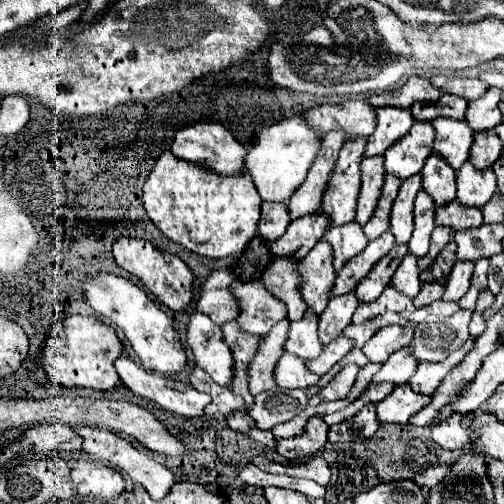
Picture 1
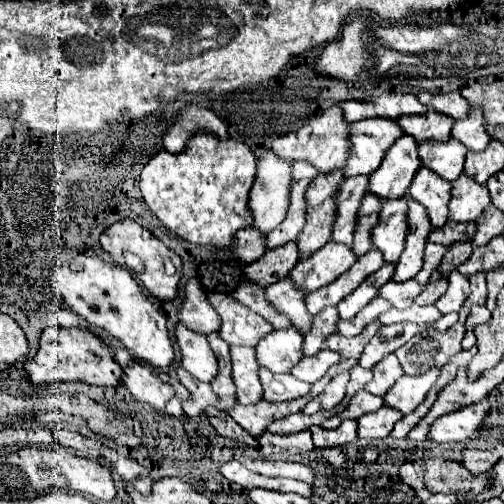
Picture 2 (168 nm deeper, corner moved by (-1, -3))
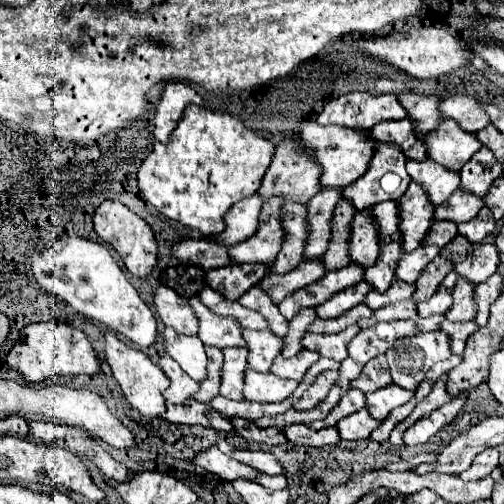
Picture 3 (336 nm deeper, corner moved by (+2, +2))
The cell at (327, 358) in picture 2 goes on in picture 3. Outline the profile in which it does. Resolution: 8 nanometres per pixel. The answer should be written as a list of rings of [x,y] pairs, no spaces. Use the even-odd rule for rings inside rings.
[[[301,350],[299,354],[295,354],[293,358],[277,358],[271,366],[271,374],[279,376],[279,378],[289,378],[295,382],[301,382],[301,378],[305,376],[305,370],[317,362],[317,354],[313,354],[311,350]]]

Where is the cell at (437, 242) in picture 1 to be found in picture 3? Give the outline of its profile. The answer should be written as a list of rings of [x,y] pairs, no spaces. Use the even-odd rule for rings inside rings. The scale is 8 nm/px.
[[[419,246],[417,250],[413,250],[411,254],[405,254],[397,268],[395,268],[395,280],[407,282],[407,284],[415,284],[417,274],[421,274],[421,270],[439,254],[437,246]]]

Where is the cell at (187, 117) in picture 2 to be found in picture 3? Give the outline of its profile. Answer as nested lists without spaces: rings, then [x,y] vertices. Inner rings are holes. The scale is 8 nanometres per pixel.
[[[167,82],[161,100],[157,104],[157,112],[155,112],[155,130],[153,136],[159,142],[167,142],[171,132],[175,130],[177,122],[183,116],[183,110],[187,104],[203,104],[201,96],[183,82]]]

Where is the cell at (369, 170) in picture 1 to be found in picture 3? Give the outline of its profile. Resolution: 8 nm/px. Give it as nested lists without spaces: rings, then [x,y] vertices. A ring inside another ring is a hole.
[[[321,190],[307,202],[307,246],[303,252],[305,260],[315,260],[325,254],[329,246],[329,218],[333,216],[333,206],[341,200],[341,190]]]

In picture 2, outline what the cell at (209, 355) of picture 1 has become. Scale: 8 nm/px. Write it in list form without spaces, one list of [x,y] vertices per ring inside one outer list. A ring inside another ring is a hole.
[[[176,325],[176,339],[182,353],[182,367],[200,381],[210,383],[218,375],[218,359],[210,349],[206,335],[190,331],[184,325]]]

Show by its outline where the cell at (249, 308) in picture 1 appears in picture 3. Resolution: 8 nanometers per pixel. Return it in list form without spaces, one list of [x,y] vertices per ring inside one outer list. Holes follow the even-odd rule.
[[[197,296],[189,298],[189,306],[193,308],[193,312],[199,320],[197,336],[201,338],[203,344],[217,346],[221,350],[245,346],[245,340],[241,338],[241,326],[237,326],[237,322],[233,322],[233,318],[217,318],[217,314],[213,314],[209,308],[201,306]]]

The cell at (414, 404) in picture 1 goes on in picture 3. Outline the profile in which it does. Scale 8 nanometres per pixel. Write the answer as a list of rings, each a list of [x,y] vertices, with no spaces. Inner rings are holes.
[[[363,408],[363,410],[357,410],[355,414],[345,416],[335,426],[339,430],[341,440],[367,440],[379,424],[381,422],[377,422],[375,418],[369,418],[369,414],[365,414],[365,408]]]

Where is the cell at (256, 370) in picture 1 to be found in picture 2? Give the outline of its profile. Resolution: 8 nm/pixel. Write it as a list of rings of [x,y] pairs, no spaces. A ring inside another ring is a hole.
[[[232,347],[232,377],[236,383],[236,397],[240,405],[254,405],[262,401],[262,387],[254,347]]]

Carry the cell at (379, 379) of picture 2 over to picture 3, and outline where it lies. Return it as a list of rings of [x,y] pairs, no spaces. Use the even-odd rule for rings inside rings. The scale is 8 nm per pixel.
[[[377,356],[377,358],[373,358],[373,362],[367,362],[361,368],[361,374],[351,382],[351,388],[357,388],[363,394],[367,394],[367,392],[385,388],[389,384],[391,384],[391,374],[389,374],[389,366],[387,366],[387,358]]]

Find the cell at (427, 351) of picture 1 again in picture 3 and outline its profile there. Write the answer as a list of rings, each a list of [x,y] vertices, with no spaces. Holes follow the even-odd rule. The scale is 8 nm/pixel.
[[[425,332],[417,336],[399,338],[387,352],[393,382],[405,390],[415,390],[433,364],[451,356],[445,334]]]

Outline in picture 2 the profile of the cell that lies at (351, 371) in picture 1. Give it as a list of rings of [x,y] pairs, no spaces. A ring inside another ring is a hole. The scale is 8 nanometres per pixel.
[[[348,371],[336,375],[336,377],[326,385],[326,389],[316,397],[318,409],[332,409],[332,407],[336,407],[336,405],[344,399],[344,395],[346,395],[348,379],[350,379],[350,373],[348,373]]]

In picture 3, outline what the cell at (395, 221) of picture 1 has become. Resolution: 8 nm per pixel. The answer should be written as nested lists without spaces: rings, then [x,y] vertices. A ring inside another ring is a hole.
[[[369,210],[355,214],[351,220],[351,238],[349,238],[349,260],[363,268],[373,266],[377,260],[377,226],[369,218]]]

